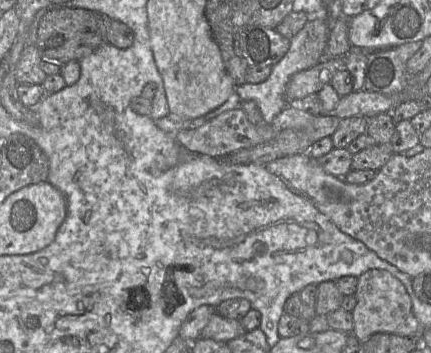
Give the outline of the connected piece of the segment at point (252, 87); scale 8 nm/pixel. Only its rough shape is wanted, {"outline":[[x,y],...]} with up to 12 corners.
{"outline":[[311,18],[262,83],[236,86],[241,103],[257,104],[265,124],[286,107],[297,73],[316,65],[328,21]]}

